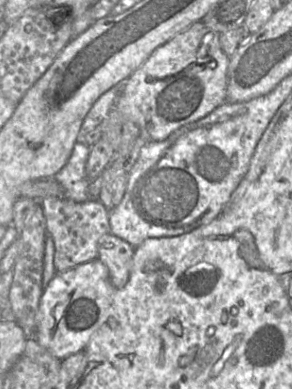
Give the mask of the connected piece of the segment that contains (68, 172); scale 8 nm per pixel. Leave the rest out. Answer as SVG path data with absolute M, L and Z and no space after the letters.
M76 141L67 163L55 174L55 180L64 190L64 198L77 203L92 199L90 195L91 181L87 178L85 170L89 153L90 147Z

